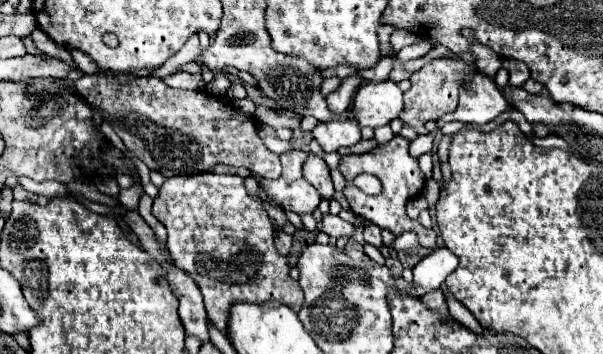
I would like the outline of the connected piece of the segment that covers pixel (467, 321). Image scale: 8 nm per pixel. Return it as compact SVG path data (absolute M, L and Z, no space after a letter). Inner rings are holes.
M446 292L446 304L448 304L448 310L454 316L454 320L458 320L460 324L468 326L472 332L480 332L482 330L482 326L476 322L476 318L450 292Z

